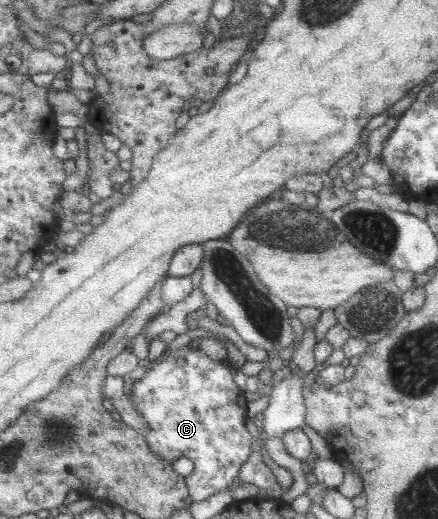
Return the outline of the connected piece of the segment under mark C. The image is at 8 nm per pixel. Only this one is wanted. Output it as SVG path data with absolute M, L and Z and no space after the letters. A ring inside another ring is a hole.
M186 347L168 356L162 363L154 365L148 373L141 380L136 381L134 385L132 403L138 406L138 410L148 418L148 422L150 422L150 426L152 426L152 431L146 435L152 450L162 455L163 459L171 463L182 457L189 458L195 463L196 469L187 477L191 495L195 501L206 501L206 499L210 499L212 495L230 489L230 487L234 485L234 481L237 481L241 477L242 469L255 453L254 436L252 436L248 425L246 425L246 421L248 421L248 403L250 403L250 401L248 401L248 397L246 397L244 393L245 390L237 383L237 377L235 376L232 362L233 361L228 359L224 361L214 361L208 353L204 353L204 351L201 350L192 351ZM180 357L184 357L187 360L186 366L180 367L180 365L178 365L178 359L180 359Z

